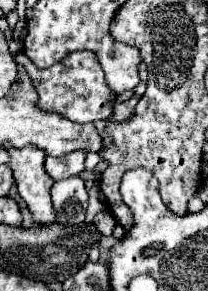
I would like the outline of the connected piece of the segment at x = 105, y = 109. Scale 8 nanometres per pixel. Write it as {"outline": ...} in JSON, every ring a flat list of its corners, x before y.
{"outline":[[20,51,16,55,16,63,24,65,26,71,30,73,34,87,38,91,38,105,44,111,56,111,70,121,76,123,94,123,94,121,106,121,112,117,112,107,114,107,114,91,108,87,102,67,94,53,90,51,76,51,66,55,58,65,52,65,50,69,38,69,36,65,30,65,26,55]]}

